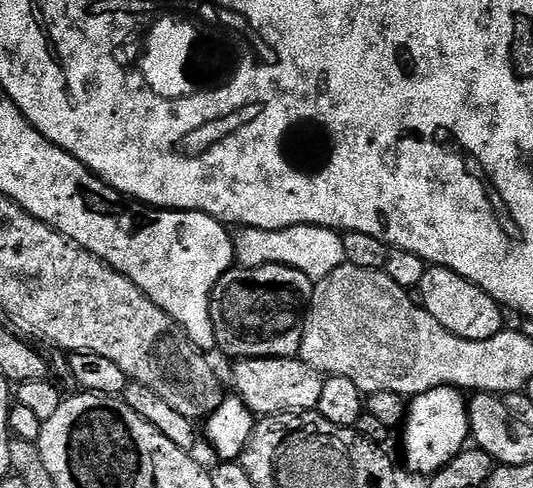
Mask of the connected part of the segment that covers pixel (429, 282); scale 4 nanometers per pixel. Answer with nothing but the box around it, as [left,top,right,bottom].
[418,266,505,341]

